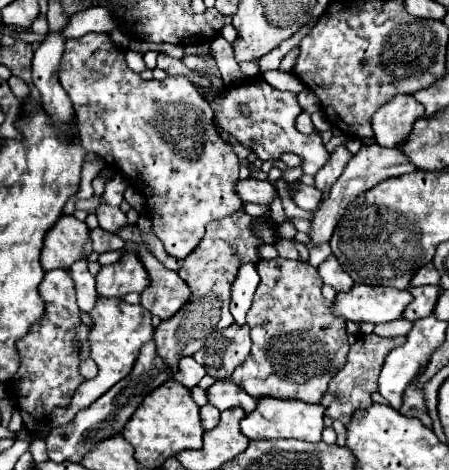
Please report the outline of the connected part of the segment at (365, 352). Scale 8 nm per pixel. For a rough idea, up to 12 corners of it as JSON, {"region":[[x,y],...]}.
{"region":[[359,336],[321,398],[347,426],[373,404],[383,360],[405,338]]}

